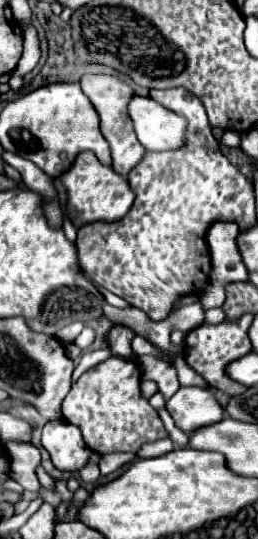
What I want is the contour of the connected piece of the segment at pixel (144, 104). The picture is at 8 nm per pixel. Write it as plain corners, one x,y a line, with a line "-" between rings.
132,95
128,115
134,121
134,131
146,151
168,151
184,143
186,119
170,113
154,99

